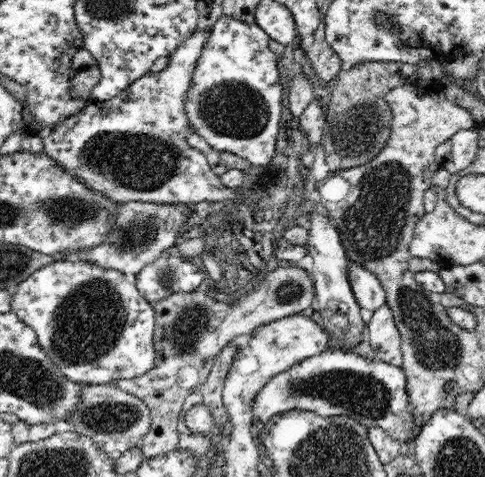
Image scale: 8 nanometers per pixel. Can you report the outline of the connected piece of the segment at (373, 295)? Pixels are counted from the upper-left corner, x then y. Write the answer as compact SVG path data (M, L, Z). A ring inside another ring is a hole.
M349 261L348 278L359 306L376 312L387 303L387 294L376 275L360 263Z

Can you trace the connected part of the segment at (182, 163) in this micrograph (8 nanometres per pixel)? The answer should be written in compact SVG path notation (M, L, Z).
M196 29L170 56L168 64L157 73L146 73L144 76L137 78L132 84L128 85L126 90L120 92L115 98L108 101L91 100L85 104L85 107L75 115L65 118L55 129L52 129L43 134L44 151L48 156L52 157L58 167L64 167L64 169L70 171L74 177L80 177L90 189L108 197L114 201L118 201L119 204L124 204L132 201L153 202L154 204L176 204L176 205L188 205L194 204L199 206L201 204L218 203L224 200L236 200L236 191L234 189L224 186L224 183L220 181L220 177L212 172L207 158L200 150L188 145L187 138L192 132L190 123L188 123L188 115L184 111L184 103L187 98L188 88L192 84L192 74L194 68L196 68L196 62L200 58L202 48L209 37L208 30Z

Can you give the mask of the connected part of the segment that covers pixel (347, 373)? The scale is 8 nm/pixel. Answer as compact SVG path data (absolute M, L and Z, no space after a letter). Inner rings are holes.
M327 348L270 379L254 396L252 414L267 423L274 415L294 409L308 410L322 417L350 417L370 427L379 423L391 438L408 443L413 438L416 413L409 406L406 376L402 368L368 360L344 348Z

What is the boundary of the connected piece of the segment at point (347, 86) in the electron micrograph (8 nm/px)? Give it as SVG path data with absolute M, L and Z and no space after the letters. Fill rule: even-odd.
M364 61L338 73L338 76L334 78L330 85L332 95L325 104L325 111L328 112L328 115L326 115L327 123L322 124L322 144L325 149L325 160L328 163L330 172L362 166L370 162L375 156L378 156L378 153L388 142L390 122L392 120L392 111L385 102L385 95L389 90L397 86L414 82L416 69L417 65L410 63Z

